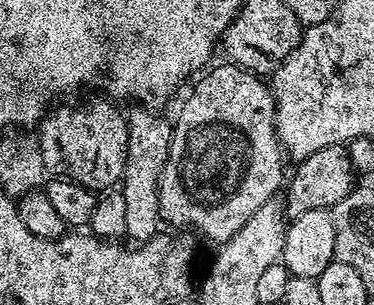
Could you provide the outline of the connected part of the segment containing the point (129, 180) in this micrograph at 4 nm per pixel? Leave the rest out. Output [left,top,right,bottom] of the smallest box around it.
[119,107,172,246]

